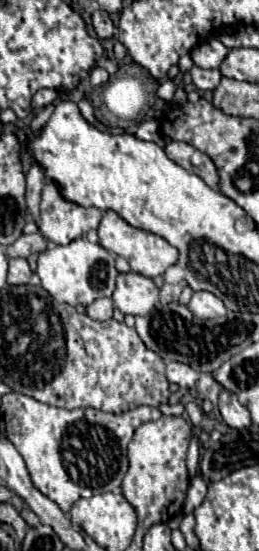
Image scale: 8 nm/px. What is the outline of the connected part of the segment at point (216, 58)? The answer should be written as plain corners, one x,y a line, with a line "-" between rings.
209,38
207,42
201,42
191,52
193,62
199,68
219,68
227,54
229,54
229,48
225,44
221,44
217,38

